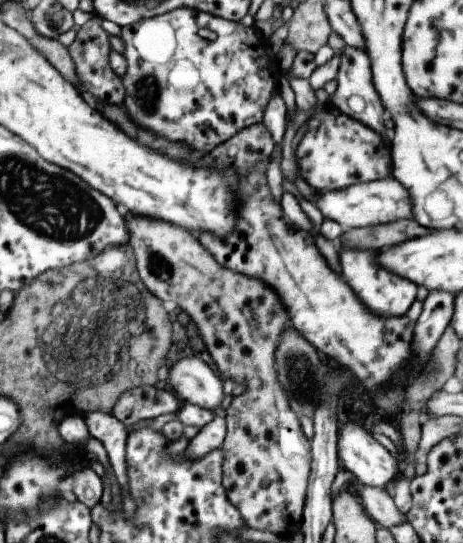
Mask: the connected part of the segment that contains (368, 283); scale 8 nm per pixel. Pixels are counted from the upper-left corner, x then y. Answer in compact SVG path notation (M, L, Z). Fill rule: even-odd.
M339 248L340 252L340 266L342 266L342 276L344 282L350 286L350 290L356 294L356 298L364 304L364 308L374 314L374 316L402 316L406 310L410 308L410 304L414 302L417 293L417 286L414 282L400 278L388 270L384 270L382 266L376 264L376 256L378 251L374 250L344 250Z

